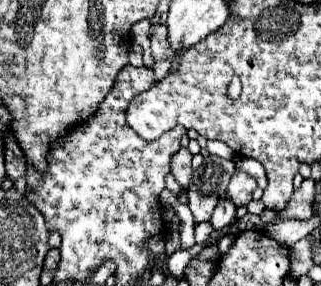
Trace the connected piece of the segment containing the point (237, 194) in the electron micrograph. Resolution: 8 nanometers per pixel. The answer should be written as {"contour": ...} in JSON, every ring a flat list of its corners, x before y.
{"contour":[[237,169,231,177,231,183,229,183,229,189,227,189,227,197,237,205,237,207,243,207,251,201,251,193,253,189,257,187,257,179,243,173,241,169]]}

